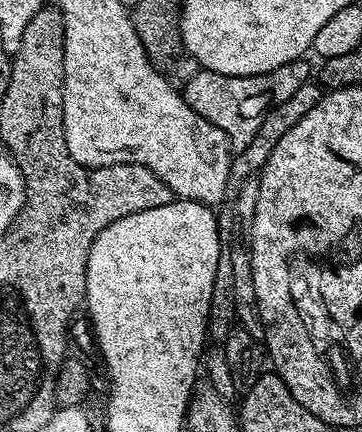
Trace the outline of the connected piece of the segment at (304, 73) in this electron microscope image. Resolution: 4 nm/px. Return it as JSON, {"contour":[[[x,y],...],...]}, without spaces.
{"contour":[[[306,58],[295,59],[292,63],[281,65],[269,73],[260,75],[226,75],[213,73],[200,69],[197,77],[181,88],[183,100],[192,107],[197,114],[205,117],[217,129],[227,135],[229,147],[232,152],[238,153],[253,141],[253,133],[261,129],[261,121],[268,111],[272,111],[279,103],[290,104],[291,98],[307,83],[307,78],[312,78],[313,67],[307,64]]]}

